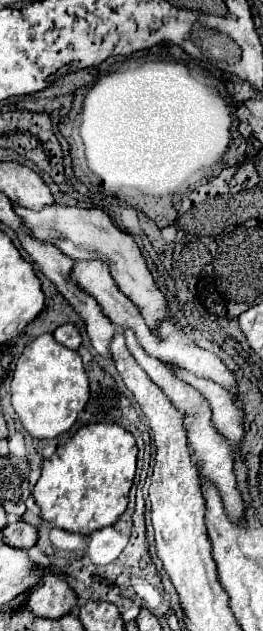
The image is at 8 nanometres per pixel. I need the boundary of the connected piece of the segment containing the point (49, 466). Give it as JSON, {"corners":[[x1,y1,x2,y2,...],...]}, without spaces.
{"corners":[[92,422,82,426,66,446,58,448,42,464,42,474,34,488,34,500,42,508,44,520,50,526,56,526,68,532,78,532,78,534,92,534,98,528,112,526,126,510,128,492,132,488,134,474,136,474,136,456,138,456,136,440,122,426,108,424,108,422]]}

